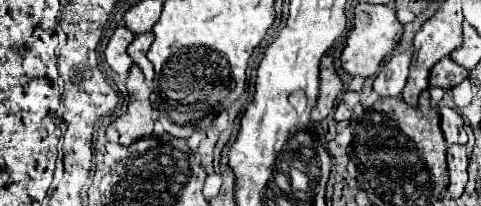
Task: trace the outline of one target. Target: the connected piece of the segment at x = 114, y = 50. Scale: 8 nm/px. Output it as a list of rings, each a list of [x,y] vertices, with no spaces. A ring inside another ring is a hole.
[[[118,26],[108,42],[106,62],[118,76],[128,76],[128,72],[132,68],[132,58],[126,52],[126,48],[130,46],[132,40],[134,40],[134,34],[130,30],[126,30],[126,26]]]

